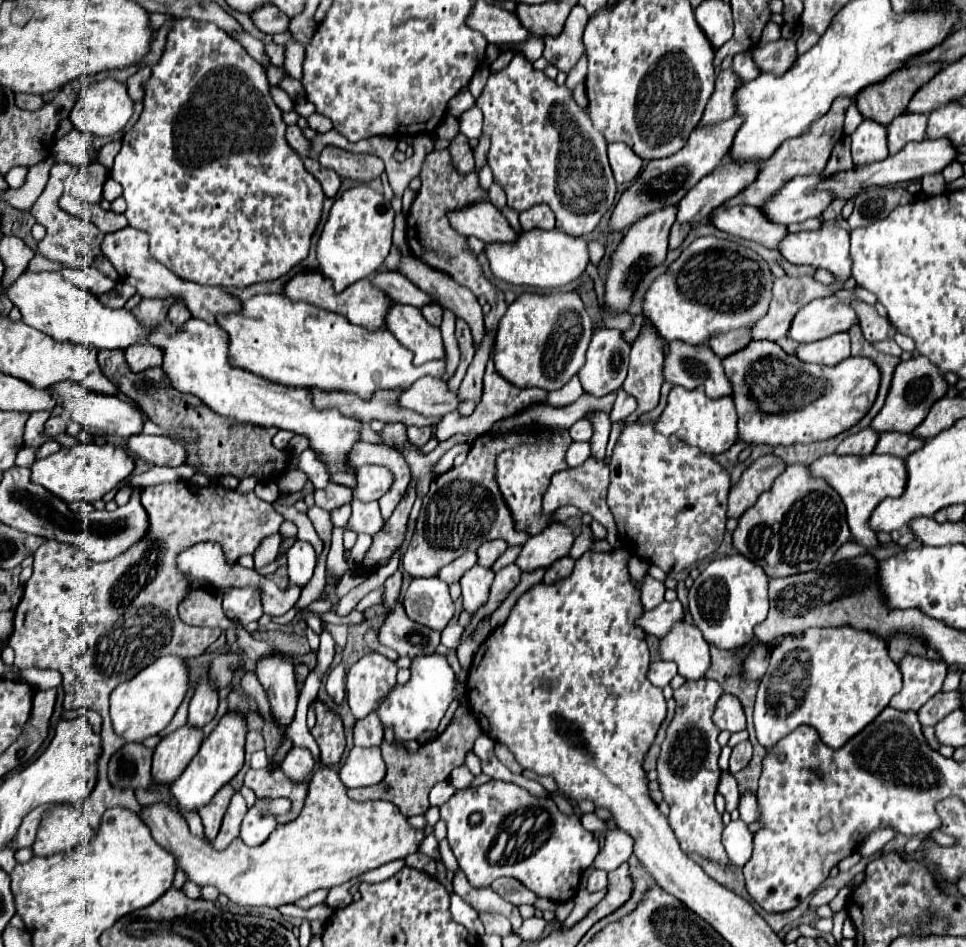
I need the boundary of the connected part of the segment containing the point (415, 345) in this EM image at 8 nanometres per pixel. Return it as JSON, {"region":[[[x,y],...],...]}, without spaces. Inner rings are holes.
{"region":[[[395,303],[387,315],[387,329],[403,347],[413,351],[415,365],[423,365],[431,359],[445,359],[441,331],[423,319],[421,309]]]}

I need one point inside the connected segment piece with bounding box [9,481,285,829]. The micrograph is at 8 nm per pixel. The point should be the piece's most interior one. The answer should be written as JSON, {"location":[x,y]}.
{"location":[98,624]}

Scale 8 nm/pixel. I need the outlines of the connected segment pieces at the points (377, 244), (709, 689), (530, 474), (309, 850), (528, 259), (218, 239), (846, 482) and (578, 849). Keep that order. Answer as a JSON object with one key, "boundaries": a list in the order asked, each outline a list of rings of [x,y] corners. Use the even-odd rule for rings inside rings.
{"boundaries":[[[[367,185],[353,187],[335,199],[317,245],[321,273],[335,283],[335,291],[343,291],[347,285],[373,275],[383,265],[391,249],[393,215],[391,203]]],[[[713,679],[685,681],[679,689],[673,691],[675,699],[675,717],[667,727],[667,735],[661,743],[661,753],[657,759],[657,781],[663,793],[663,799],[669,803],[669,823],[675,831],[681,849],[685,853],[699,853],[707,859],[713,859],[721,865],[729,863],[729,857],[721,845],[721,815],[715,809],[713,797],[717,793],[721,769],[717,765],[721,747],[717,743],[719,727],[711,721],[715,703],[723,695],[723,689]]],[[[545,429],[539,433],[539,439],[535,443],[523,443],[519,447],[505,449],[497,455],[495,481],[507,503],[507,509],[513,515],[513,523],[517,531],[525,531],[527,535],[537,535],[543,531],[543,527],[549,527],[553,523],[551,515],[543,515],[541,499],[553,473],[569,469],[565,461],[565,453],[569,445],[571,445],[571,437],[567,429]]],[[[331,767],[317,769],[309,779],[309,795],[301,815],[287,825],[279,825],[259,847],[247,847],[241,839],[235,839],[227,849],[217,851],[207,839],[191,835],[185,819],[163,803],[143,807],[139,817],[151,829],[153,839],[177,855],[179,867],[193,883],[215,885],[233,903],[251,907],[281,907],[311,891],[343,885],[365,871],[405,859],[425,839],[425,833],[413,829],[393,803],[349,799]]],[[[533,229],[519,235],[515,243],[491,243],[485,247],[485,253],[495,277],[513,285],[529,285],[537,289],[559,289],[575,281],[589,265],[587,241],[583,237],[571,237],[557,229]]],[[[177,19],[167,33],[165,53],[161,55],[159,63],[153,65],[151,77],[143,83],[143,113],[139,121],[125,133],[123,149],[115,157],[115,165],[111,169],[111,177],[121,183],[123,197],[127,201],[125,217],[131,227],[139,231],[147,231],[151,237],[149,251],[151,255],[163,263],[169,271],[173,271],[179,279],[193,281],[199,285],[213,285],[213,287],[249,287],[261,281],[275,281],[287,275],[293,267],[297,267],[309,255],[311,237],[319,225],[323,213],[323,191],[319,181],[305,171],[301,157],[287,145],[285,141],[287,125],[281,119],[281,109],[273,103],[269,95],[269,83],[265,77],[265,67],[259,65],[249,53],[231,39],[223,29],[215,27],[213,23],[203,23],[195,19]]],[[[825,455],[819,457],[813,465],[809,465],[813,477],[823,477],[843,499],[847,507],[847,521],[853,537],[863,547],[879,547],[879,541],[871,527],[867,527],[867,519],[871,517],[871,511],[887,497],[903,495],[903,487],[907,483],[907,469],[905,459],[893,457],[893,455],[865,455],[865,457],[839,457],[839,455]]],[[[489,781],[477,789],[459,789],[441,807],[441,819],[447,823],[447,839],[459,863],[459,869],[467,875],[473,887],[489,887],[499,877],[513,877],[521,881],[525,887],[529,887],[529,891],[533,891],[537,897],[563,903],[575,895],[581,873],[593,863],[595,855],[599,853],[599,841],[595,839],[593,833],[589,833],[581,825],[581,819],[577,813],[565,815],[557,809],[553,799],[535,797],[529,791],[517,787],[515,783]],[[473,813],[483,815],[479,825],[471,823]],[[499,831],[509,833],[507,841],[497,841]]]]}

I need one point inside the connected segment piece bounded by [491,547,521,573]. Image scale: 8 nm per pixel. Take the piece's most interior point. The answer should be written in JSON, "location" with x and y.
{"location":[510,555]}

